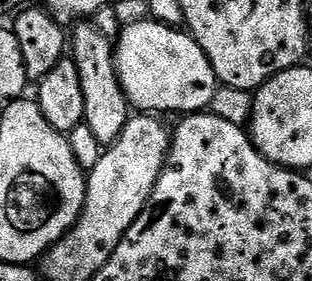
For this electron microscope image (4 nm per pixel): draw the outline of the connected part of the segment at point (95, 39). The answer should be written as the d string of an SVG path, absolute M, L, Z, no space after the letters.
M80 22L74 25L69 36L69 56L77 66L77 74L81 74L81 94L85 94L83 123L89 126L89 130L93 130L97 142L110 146L115 143L121 130L125 130L128 120L133 115L133 109L127 103L127 96L123 92L115 69L113 42L101 34L94 23Z

